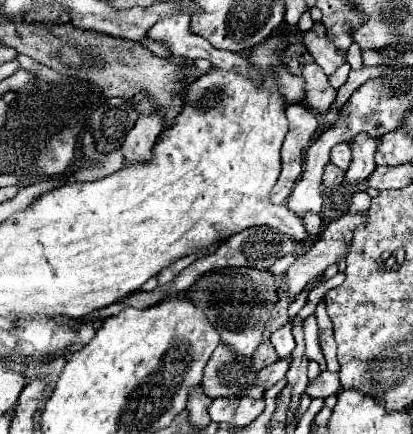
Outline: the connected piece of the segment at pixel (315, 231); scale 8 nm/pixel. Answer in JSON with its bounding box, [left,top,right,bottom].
[304,214,322,238]

